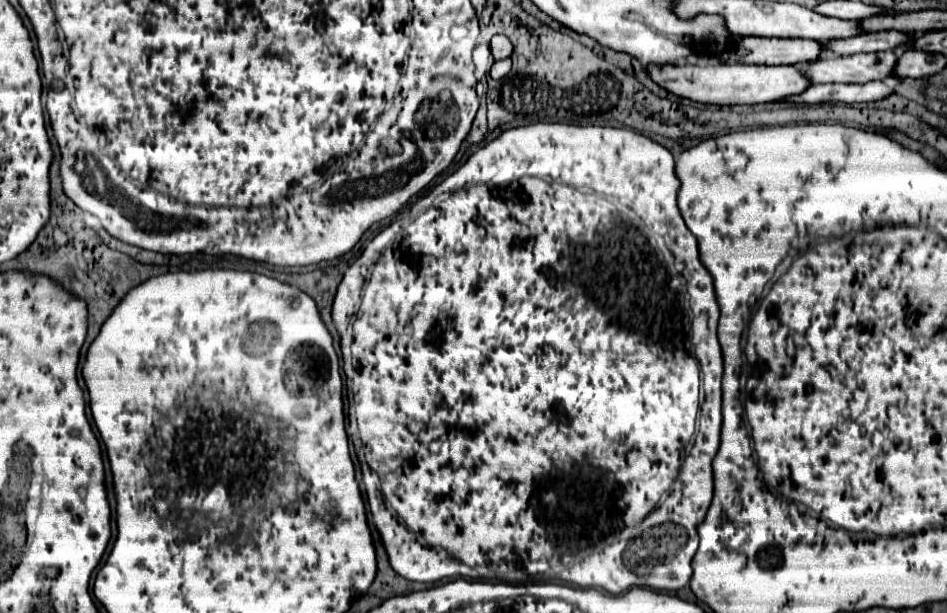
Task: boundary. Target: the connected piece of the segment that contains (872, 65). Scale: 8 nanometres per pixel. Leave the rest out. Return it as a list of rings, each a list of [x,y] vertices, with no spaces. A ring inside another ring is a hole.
[[[879,51],[879,53],[865,53],[865,55],[847,55],[847,57],[819,57],[819,61],[809,61],[799,65],[801,73],[813,83],[867,83],[867,81],[881,81],[889,77],[893,65],[897,61],[897,55],[891,51]]]

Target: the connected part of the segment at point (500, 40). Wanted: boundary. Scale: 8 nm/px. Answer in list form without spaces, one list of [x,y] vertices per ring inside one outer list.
[[[495,35],[491,39],[491,53],[493,53],[493,57],[497,61],[505,59],[505,57],[509,57],[513,53],[513,45],[511,45],[511,41],[505,35]]]

